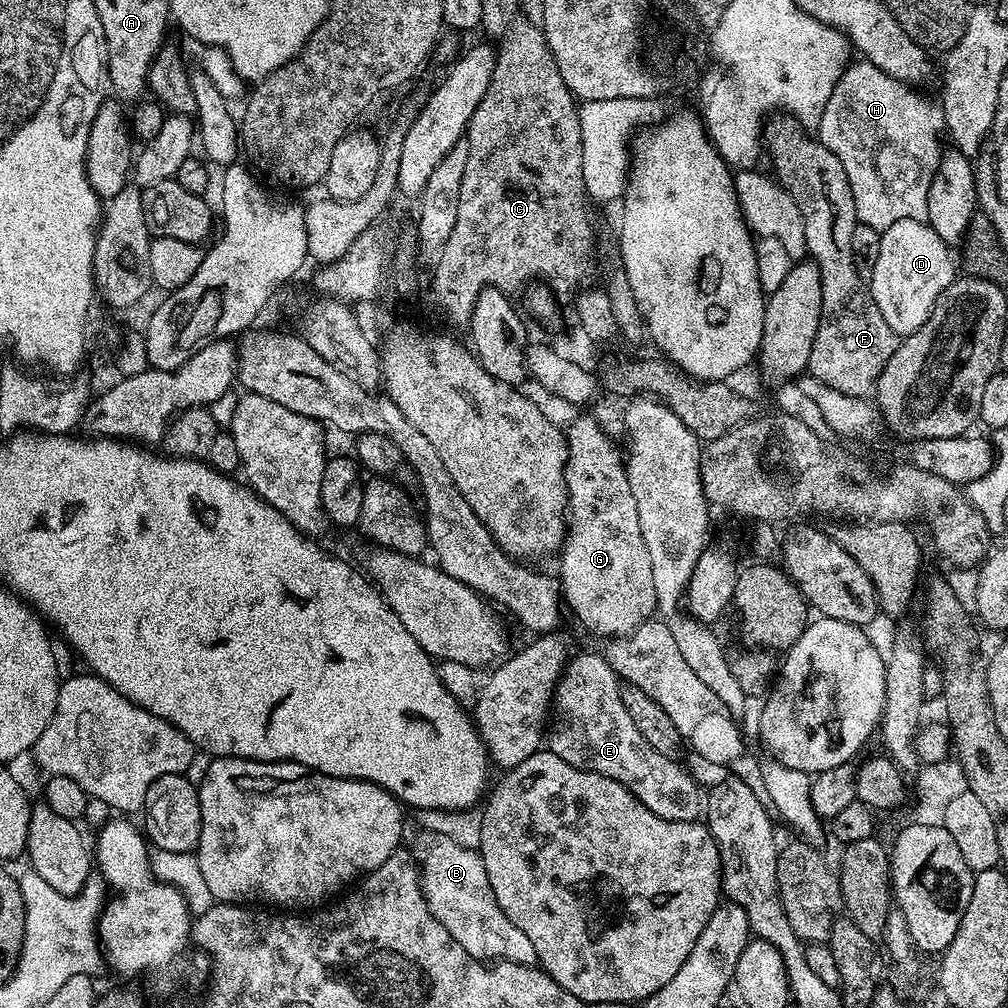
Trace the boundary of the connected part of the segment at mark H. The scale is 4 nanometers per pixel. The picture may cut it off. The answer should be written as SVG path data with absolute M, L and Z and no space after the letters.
M849 63L834 86L834 94L830 94L826 110L822 110L818 139L836 155L838 162L842 162L859 223L884 231L898 221L927 221L929 186L942 155L940 140L936 137L936 131L942 128L941 117L935 107L932 109L915 100L908 93L907 83L890 78L872 64L859 63Z

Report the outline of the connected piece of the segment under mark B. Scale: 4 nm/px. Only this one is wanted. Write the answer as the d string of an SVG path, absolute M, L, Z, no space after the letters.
M427 830L420 834L410 845L412 859L420 869L420 889L430 914L450 930L450 938L476 960L535 965L534 946L530 938L502 914L502 906L498 906L498 898L494 898L494 890L490 890L490 878L486 878L486 866L479 851L458 845L446 834Z

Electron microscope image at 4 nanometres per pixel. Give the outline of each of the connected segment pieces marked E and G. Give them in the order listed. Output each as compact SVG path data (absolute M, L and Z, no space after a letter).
M599 651L580 652L575 656L576 653L565 663L560 681L556 684L556 694L550 709L550 731L546 736L547 747L570 766L622 782L634 794L634 798L638 798L638 802L658 814L658 818L678 822L696 820L696 811L699 808L701 811L702 808L701 789L681 765L679 768L676 760L658 754L658 750L654 750L654 746L650 746L650 742L642 738L638 726L634 726L624 705L622 680L608 665L606 656Z
M580 416L569 428L566 428L566 439L568 441L568 465L564 468L566 474L566 486L568 487L568 507L566 519L568 530L564 538L562 553L559 555L560 570L558 577L563 588L563 603L567 611L576 615L576 620L588 632L597 632L605 638L619 638L630 636L640 624L653 619L656 612L656 595L654 594L654 569L650 566L650 550L646 550L646 541L642 538L642 526L638 523L638 506L634 503L634 494L630 494L630 482L624 469L622 452L612 445L612 440L600 429L600 424L592 416Z

